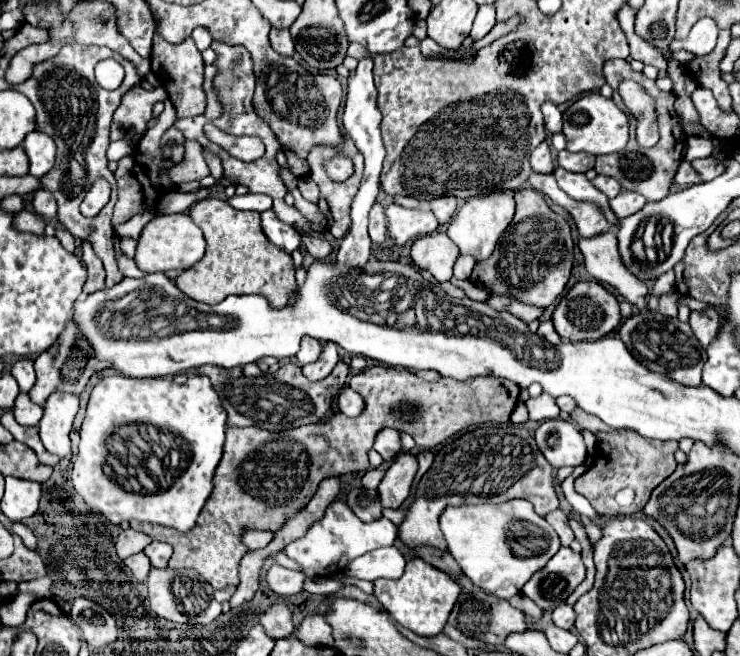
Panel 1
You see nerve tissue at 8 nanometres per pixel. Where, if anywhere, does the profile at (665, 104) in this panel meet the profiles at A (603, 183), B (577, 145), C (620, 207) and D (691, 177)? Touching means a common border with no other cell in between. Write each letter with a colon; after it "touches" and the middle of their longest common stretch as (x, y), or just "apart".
A: touches (612, 177)
B: touches (624, 147)
C: touches (636, 192)
D: touches (677, 168)

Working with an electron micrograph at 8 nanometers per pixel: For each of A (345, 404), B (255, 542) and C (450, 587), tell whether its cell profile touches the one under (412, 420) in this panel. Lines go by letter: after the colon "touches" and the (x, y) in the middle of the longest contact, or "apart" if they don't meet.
A: touches (362, 400)
B: touches (247, 531)
C: apart

